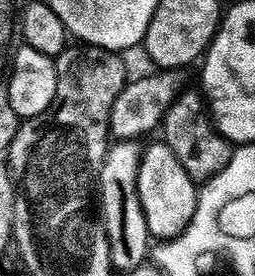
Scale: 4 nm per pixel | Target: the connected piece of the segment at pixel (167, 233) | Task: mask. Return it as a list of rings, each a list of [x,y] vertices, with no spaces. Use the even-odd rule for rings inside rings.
[[[157,143],[149,149],[147,146],[141,152],[136,190],[142,203],[142,211],[146,215],[149,238],[159,239],[161,242],[171,241],[190,223],[196,210],[198,185],[190,179],[190,175],[186,175],[186,167],[178,163],[178,155],[174,155],[168,145]]]

